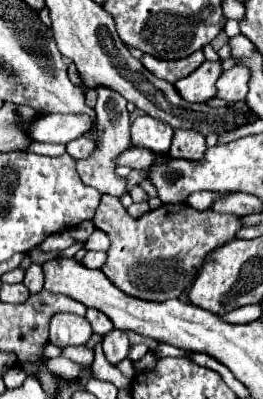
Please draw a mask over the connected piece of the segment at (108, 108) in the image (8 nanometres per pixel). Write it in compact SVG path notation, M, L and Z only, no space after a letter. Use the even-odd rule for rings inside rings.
M98 88L98 102L94 106L96 112L96 150L84 158L78 160L78 174L80 180L86 186L96 188L100 194L110 194L120 198L126 192L126 178L120 178L116 170L116 160L122 152L130 148L130 120L128 120L128 110L126 110L126 100L108 88Z

